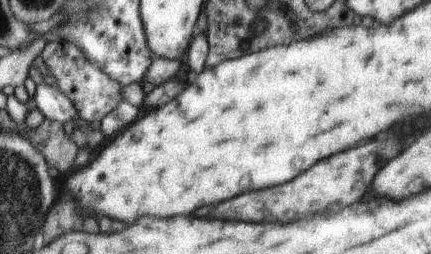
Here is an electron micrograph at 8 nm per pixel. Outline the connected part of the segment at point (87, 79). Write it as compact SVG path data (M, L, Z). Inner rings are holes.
M70 41L46 42L41 57L47 69L56 77L56 85L64 93L67 102L73 104L80 118L87 123L101 121L125 100L121 93L123 86L90 63L82 50L74 43Z

